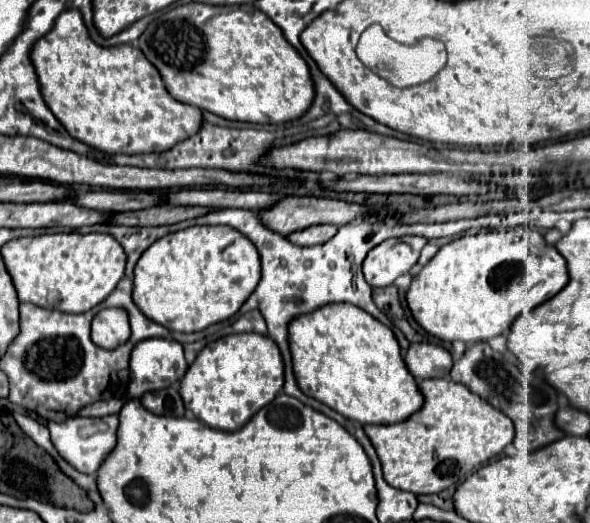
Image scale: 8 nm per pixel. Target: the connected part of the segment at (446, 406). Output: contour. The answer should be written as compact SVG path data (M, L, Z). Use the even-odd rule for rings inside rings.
M435 378L421 380L419 390L425 402L407 420L363 426L381 460L387 484L413 494L435 494L463 482L475 466L491 460L513 442L515 426L511 420L485 400L479 400L463 384Z

